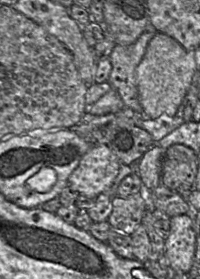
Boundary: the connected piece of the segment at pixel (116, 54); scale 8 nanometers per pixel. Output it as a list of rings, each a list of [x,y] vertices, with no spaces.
[[[148,22],[145,31],[131,45],[116,45],[109,56],[112,70],[108,82],[114,88],[126,108],[142,113],[136,82],[136,68],[143,59],[150,40],[157,30]]]

